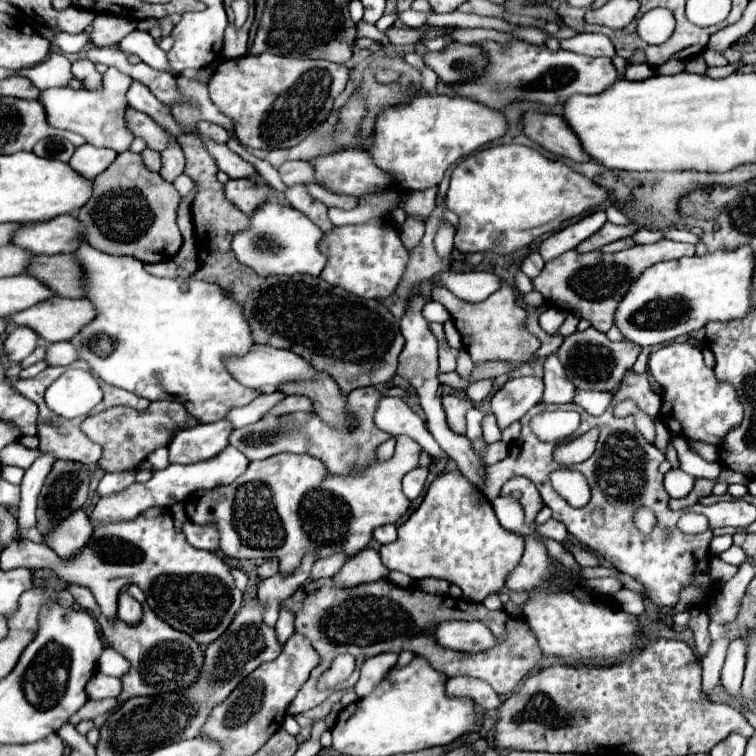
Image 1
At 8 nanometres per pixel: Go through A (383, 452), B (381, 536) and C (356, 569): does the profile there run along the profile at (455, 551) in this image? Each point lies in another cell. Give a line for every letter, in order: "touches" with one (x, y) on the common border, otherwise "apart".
A: apart
B: touches (392, 541)
C: touches (382, 562)

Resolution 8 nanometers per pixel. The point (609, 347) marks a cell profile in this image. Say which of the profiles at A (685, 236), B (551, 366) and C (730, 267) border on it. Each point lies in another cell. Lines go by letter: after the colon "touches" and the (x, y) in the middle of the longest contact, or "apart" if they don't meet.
A: apart
B: touches (566, 371)
C: touches (634, 342)

